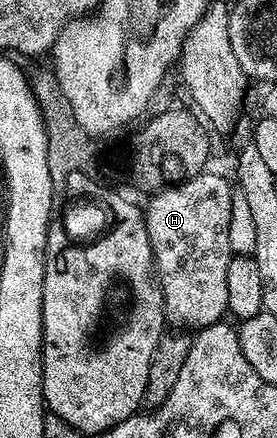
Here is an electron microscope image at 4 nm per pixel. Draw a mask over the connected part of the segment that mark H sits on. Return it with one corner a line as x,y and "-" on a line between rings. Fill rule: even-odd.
205,170
198,176
191,176
189,180
185,180
181,183
171,185
166,188
160,189
151,197
152,200
148,204
148,209
143,209
142,215
146,222
146,234
150,238
150,246
152,250
152,259
154,261
154,276
160,286
160,293
164,299
164,318
165,321
173,329
176,330
199,330
202,328
208,328
212,324
221,323
225,319
228,312
228,299
226,298
226,270
230,266
234,253
230,250
230,238
228,237
228,231
230,230
230,218
232,217
232,194
234,188
233,185
228,185
228,180
224,176
219,176
216,172
211,170

